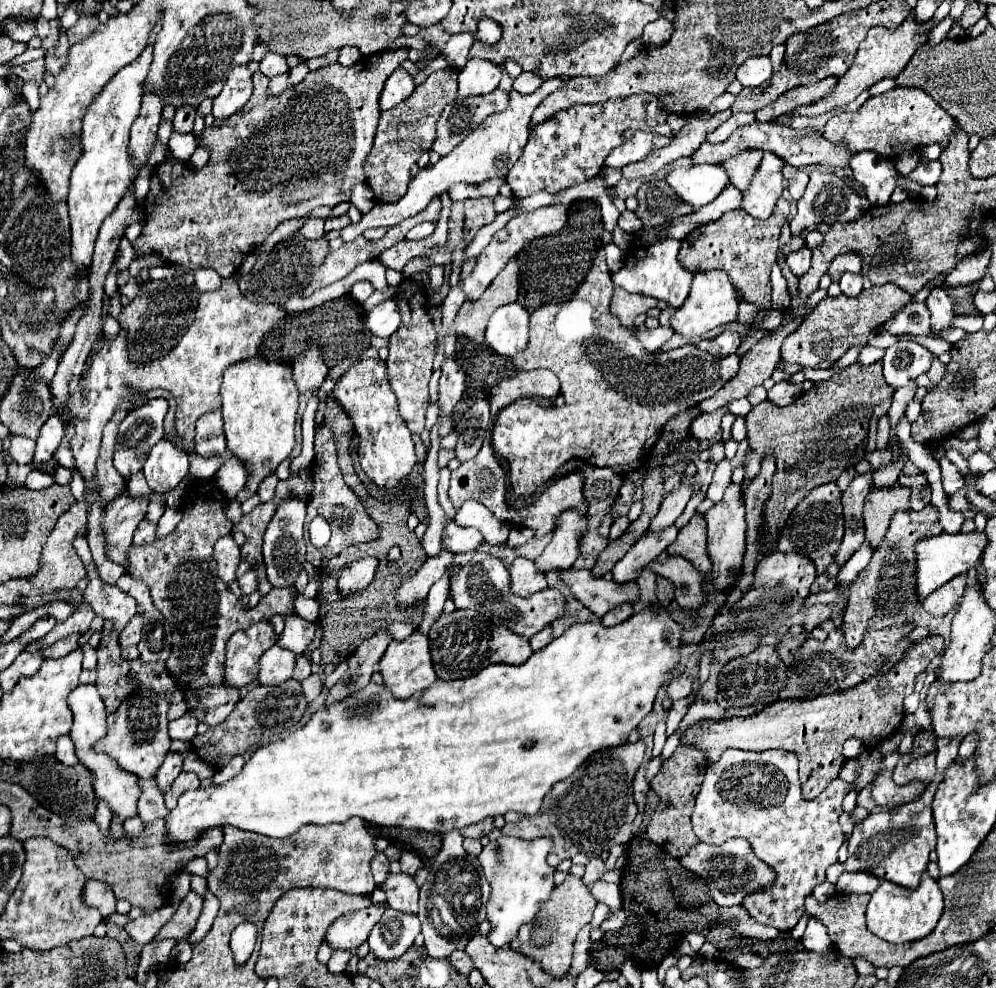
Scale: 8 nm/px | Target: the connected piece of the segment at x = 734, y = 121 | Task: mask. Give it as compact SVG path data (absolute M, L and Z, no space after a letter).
M739 112L739 114L733 114L727 122L723 122L717 130L709 132L707 134L707 142L722 143L739 128L739 126L745 126L745 124L751 124L755 122L755 116L753 114L747 114L747 112Z

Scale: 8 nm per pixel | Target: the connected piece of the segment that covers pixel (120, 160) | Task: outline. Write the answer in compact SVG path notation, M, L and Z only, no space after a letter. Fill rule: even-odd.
M159 24L151 30L151 44L141 52L141 56L117 72L111 82L93 100L91 110L83 118L81 130L81 158L77 160L71 174L71 188L67 196L69 220L71 220L71 258L77 266L91 266L93 244L103 220L113 212L115 204L123 198L123 192L135 180L139 166L129 156L129 130L139 116L143 84L153 60L153 42L157 38Z

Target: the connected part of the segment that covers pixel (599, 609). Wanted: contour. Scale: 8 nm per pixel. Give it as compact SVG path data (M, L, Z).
M563 570L561 578L571 586L571 592L599 618L611 608L623 602L635 602L639 596L639 588L635 582L617 584L613 580L595 578L589 570Z

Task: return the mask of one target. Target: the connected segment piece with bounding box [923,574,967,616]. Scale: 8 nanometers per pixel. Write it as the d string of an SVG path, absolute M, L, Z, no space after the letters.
M965 574L955 576L955 580L949 580L943 588L937 588L933 594L929 594L923 600L923 608L933 616L945 616L963 596L965 592Z

